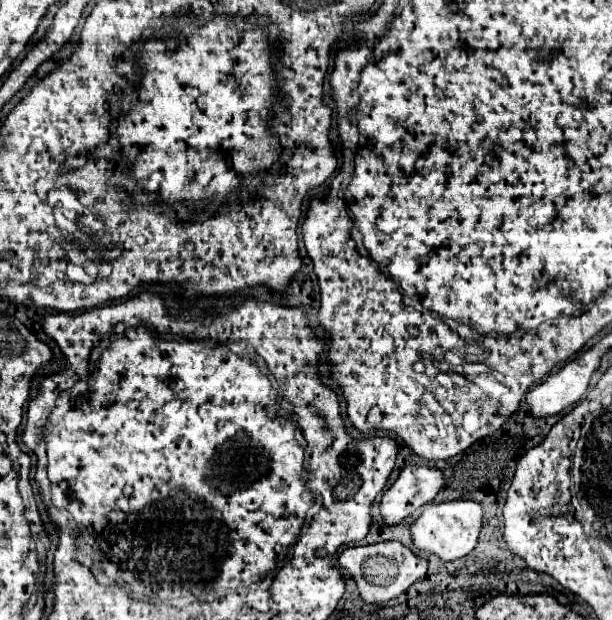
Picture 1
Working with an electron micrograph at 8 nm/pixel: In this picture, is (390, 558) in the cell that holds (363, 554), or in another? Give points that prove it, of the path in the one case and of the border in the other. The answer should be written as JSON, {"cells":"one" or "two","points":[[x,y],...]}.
{"cells":"one","points":[[381,548],[390,557]]}

